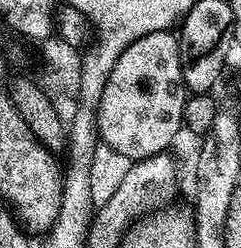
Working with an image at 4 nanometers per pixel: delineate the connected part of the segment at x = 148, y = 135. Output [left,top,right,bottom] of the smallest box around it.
[96,29,190,161]

